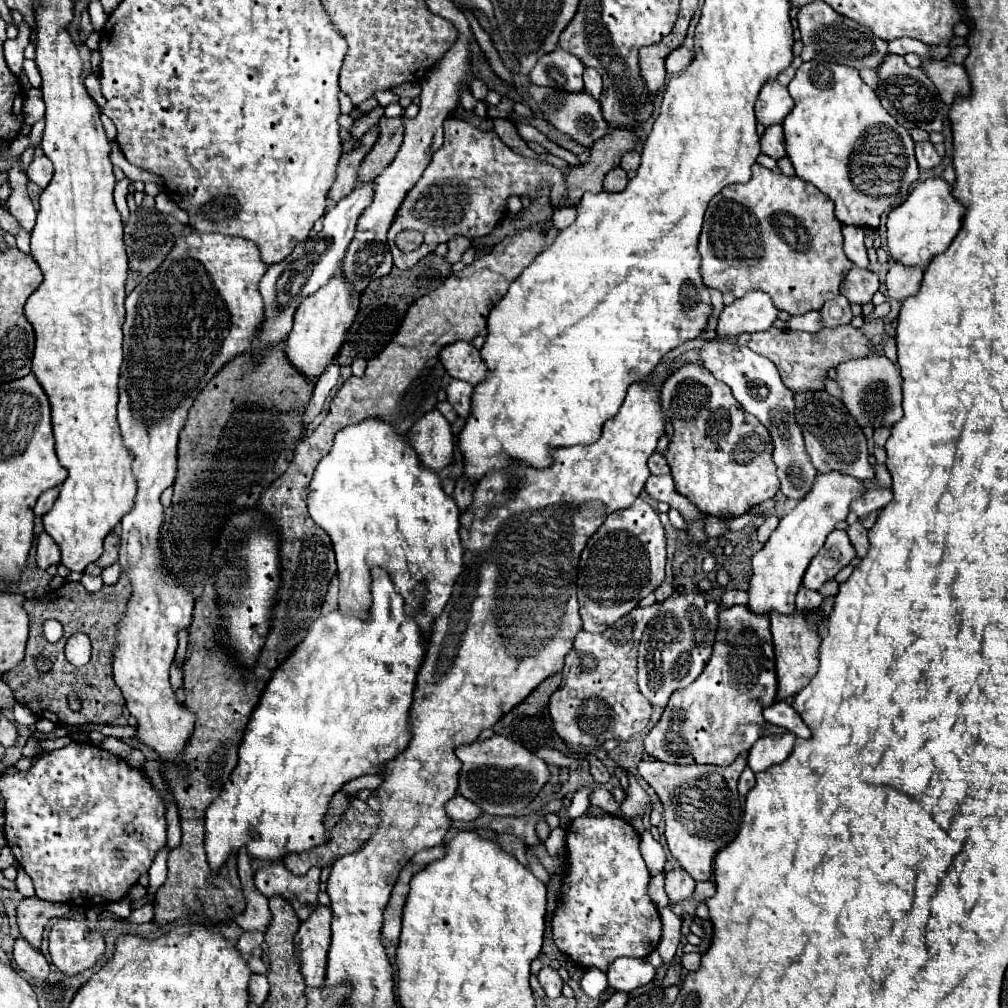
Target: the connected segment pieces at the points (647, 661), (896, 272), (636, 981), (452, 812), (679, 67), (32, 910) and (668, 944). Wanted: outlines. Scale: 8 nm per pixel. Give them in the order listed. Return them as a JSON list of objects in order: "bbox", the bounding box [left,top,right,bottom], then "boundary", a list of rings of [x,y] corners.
[{"bbox":[638,593,718,707],"boundary":[[[690,593],[690,595],[680,595],[680,597],[668,597],[666,601],[660,603],[660,609],[656,613],[656,619],[646,625],[640,649],[638,649],[638,687],[640,693],[658,707],[666,707],[670,695],[680,689],[688,687],[704,669],[704,665],[710,659],[714,637],[716,637],[716,627],[718,627],[718,603],[708,601],[702,593]]]},{"bbox":[886,263,924,301],"boundary":[[[894,263],[886,275],[886,287],[888,295],[896,301],[904,301],[906,297],[912,297],[920,289],[924,269],[920,267],[906,267],[902,263]]]},{"bbox":[608,957,656,993],"boundary":[[[620,957],[608,969],[608,983],[616,991],[630,993],[630,991],[654,981],[654,975],[656,975],[656,969],[646,959]]]},{"bbox":[446,795,482,821],"boundary":[[[454,795],[448,803],[446,803],[446,813],[452,821],[474,821],[482,811],[478,811],[478,807],[474,807],[468,799],[464,799],[462,795]]]},{"bbox":[666,45,694,73],"boundary":[[[682,45],[682,47],[678,47],[676,51],[672,51],[672,53],[668,55],[668,59],[666,59],[666,71],[668,71],[668,73],[680,73],[680,71],[684,71],[684,69],[692,63],[692,59],[694,59],[692,51],[688,51],[688,49]]]},{"bbox":[18,897,70,949],"boundary":[[[26,897],[18,905],[18,927],[20,935],[34,947],[40,949],[42,943],[42,931],[50,917],[60,917],[70,911],[64,903],[50,903],[42,901],[38,897]]]},{"bbox":[656,905,682,965],"boundary":[[[670,905],[660,909],[660,917],[662,917],[662,939],[660,939],[658,947],[656,947],[656,951],[660,953],[662,961],[668,965],[674,959],[676,949],[678,949],[680,939],[682,939],[682,933],[680,933],[682,921],[674,915]]]}]

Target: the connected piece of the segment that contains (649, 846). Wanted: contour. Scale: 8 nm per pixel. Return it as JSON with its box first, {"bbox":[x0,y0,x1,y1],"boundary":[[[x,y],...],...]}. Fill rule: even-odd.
{"bbox":[640,831,666,876],"boundary":[[[644,831],[640,835],[640,851],[642,851],[642,857],[644,857],[646,865],[648,865],[651,876],[664,872],[664,865],[666,863],[664,847],[648,831]]]}

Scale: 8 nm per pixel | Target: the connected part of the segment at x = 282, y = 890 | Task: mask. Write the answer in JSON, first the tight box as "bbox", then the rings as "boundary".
{"bbox":[256,863,320,921],"boundary":[[[270,863],[256,871],[256,887],[266,897],[282,895],[288,899],[296,915],[304,921],[318,907],[320,867],[312,867],[306,875],[292,875],[282,863]]]}

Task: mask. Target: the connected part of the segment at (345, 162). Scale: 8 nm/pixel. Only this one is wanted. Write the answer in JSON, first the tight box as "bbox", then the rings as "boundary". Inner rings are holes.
{"bbox":[328,126,380,201],"boundary":[[[374,126],[368,133],[366,133],[360,140],[360,147],[350,151],[350,153],[344,153],[340,163],[338,163],[338,177],[334,181],[334,185],[330,187],[328,191],[328,197],[332,201],[340,201],[342,197],[346,197],[358,183],[358,169],[362,165],[362,159],[371,150],[373,144],[380,137],[379,126]]]}

